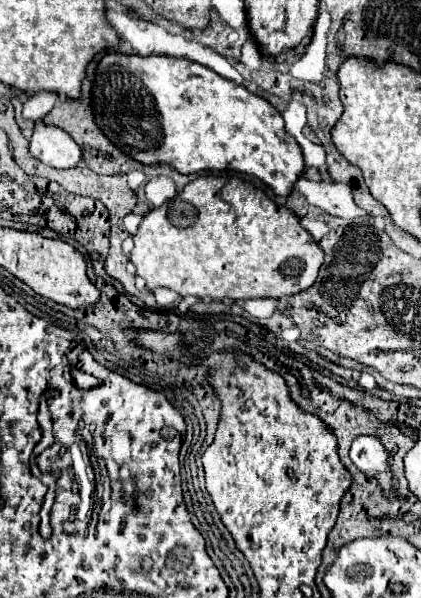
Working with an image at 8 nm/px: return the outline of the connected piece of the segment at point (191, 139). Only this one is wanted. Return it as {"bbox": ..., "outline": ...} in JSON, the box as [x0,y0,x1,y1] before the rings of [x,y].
{"bbox":[93,54,305,196],"outline":[[[125,54],[103,56],[93,86],[93,108],[95,122],[101,124],[107,138],[141,164],[163,162],[175,166],[181,174],[195,174],[201,170],[233,170],[259,178],[279,196],[289,196],[295,182],[305,172],[301,146],[291,134],[287,134],[281,114],[267,100],[251,94],[245,86],[221,78],[217,72],[185,58],[143,58]]]}

